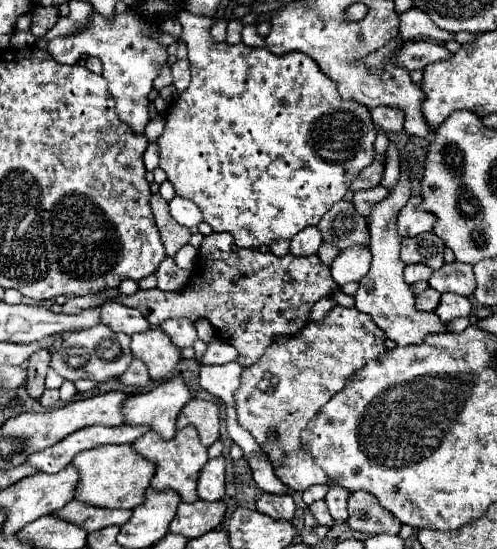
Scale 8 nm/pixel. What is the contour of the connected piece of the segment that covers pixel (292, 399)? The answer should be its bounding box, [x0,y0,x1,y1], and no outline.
[234,306,386,492]

